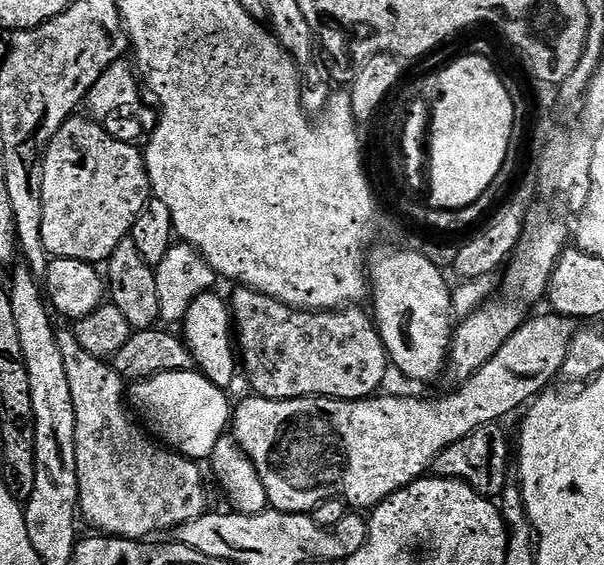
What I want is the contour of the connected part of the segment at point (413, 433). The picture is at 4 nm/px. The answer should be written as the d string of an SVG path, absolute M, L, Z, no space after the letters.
M546 314L539 315L536 319L534 317L528 318L519 326L517 333L513 333L513 337L509 337L509 341L505 341L505 345L501 345L501 349L497 349L497 354L493 356L493 361L481 365L481 369L477 369L477 373L473 373L473 377L469 377L469 381L458 384L454 389L451 389L448 395L443 395L440 399L406 399L403 395L383 394L370 399L320 399L318 397L309 399L260 399L258 397L250 397L251 399L243 399L240 403L236 402L234 404L229 424L230 434L233 436L239 450L246 455L249 461L253 461L253 465L261 477L261 485L265 485L267 502L274 510L288 511L289 513L301 515L314 511L318 503L324 503L330 499L342 499L351 509L363 509L359 507L373 509L379 503L385 502L393 493L397 493L403 487L408 487L410 483L416 483L418 479L424 478L434 468L435 459L445 449L449 449L449 445L461 441L461 437L469 437L469 433L473 433L478 427L503 421L506 415L513 414L518 407L520 409L526 408L532 400L542 395L544 391L554 384L551 382L555 378L557 380L560 378L565 365L565 357L569 353L571 338L574 337L577 327L572 320L566 319L563 315Z

